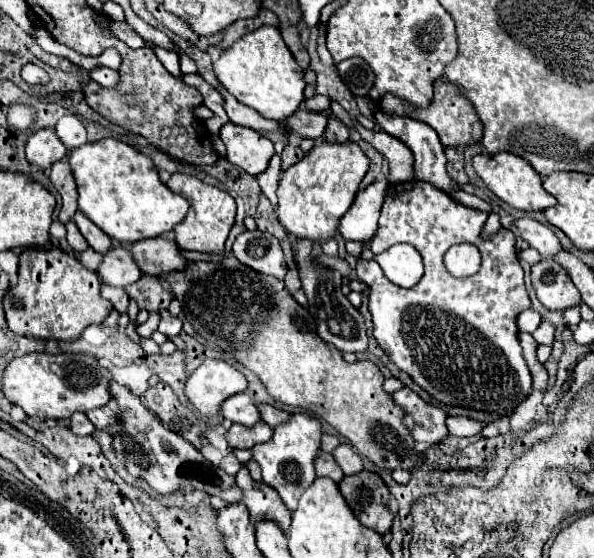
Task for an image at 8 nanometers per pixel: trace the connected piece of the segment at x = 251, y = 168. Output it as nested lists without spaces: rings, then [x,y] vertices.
[[[233,122],[221,128],[221,140],[227,148],[227,160],[231,164],[237,164],[251,176],[263,174],[269,166],[271,156],[275,154],[273,142],[269,138],[265,138],[257,130],[237,126]]]

